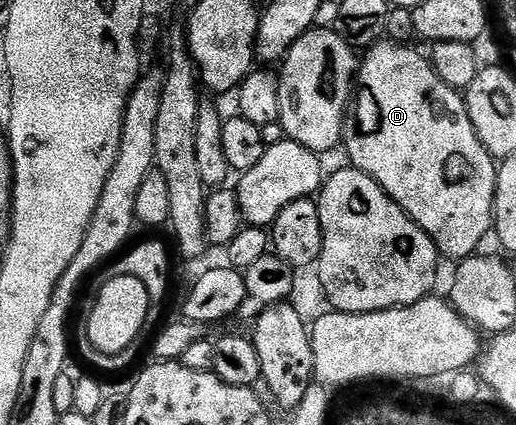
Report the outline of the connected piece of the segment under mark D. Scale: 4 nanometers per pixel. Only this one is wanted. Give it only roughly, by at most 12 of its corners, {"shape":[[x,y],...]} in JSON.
{"shape":[[362,56],[350,166],[444,256],[493,231],[497,160],[430,58]]}

